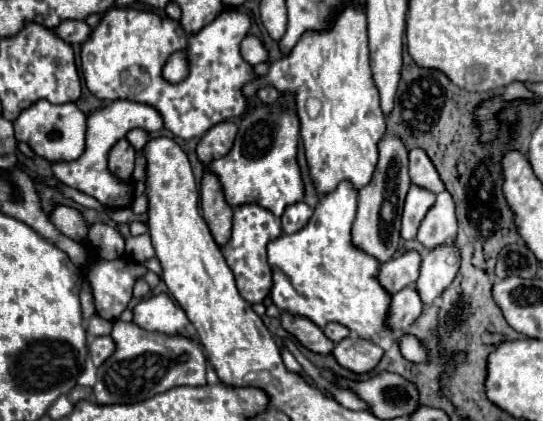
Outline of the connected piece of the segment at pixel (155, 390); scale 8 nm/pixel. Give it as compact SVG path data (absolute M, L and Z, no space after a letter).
M116 321L112 339L116 341L116 351L102 367L98 367L98 381L94 385L98 405L138 403L174 387L198 387L206 383L206 355L202 347L188 337L168 337L144 331L134 323Z

